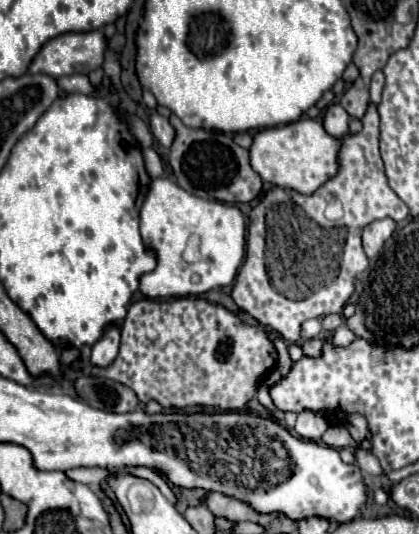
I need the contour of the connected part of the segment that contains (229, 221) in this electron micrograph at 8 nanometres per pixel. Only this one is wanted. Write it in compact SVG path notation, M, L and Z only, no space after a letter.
M165 177L149 185L141 207L141 235L145 247L157 253L157 267L139 279L141 293L151 299L201 295L213 287L225 287L235 279L245 255L245 217L235 205L189 195Z

